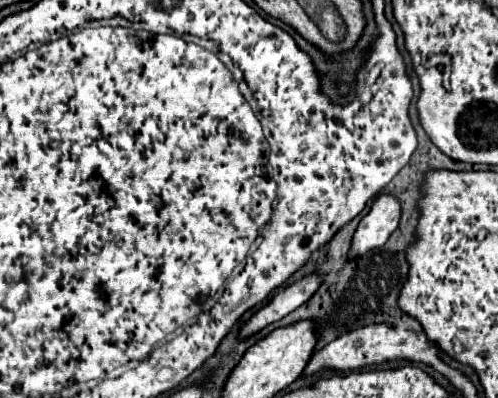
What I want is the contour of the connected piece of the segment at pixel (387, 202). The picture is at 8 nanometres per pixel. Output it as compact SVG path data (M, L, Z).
M379 195L371 205L371 211L361 219L353 235L347 261L353 261L355 257L361 257L367 251L373 251L375 247L383 247L389 235L397 229L399 215L401 215L401 207L397 199L389 195Z

